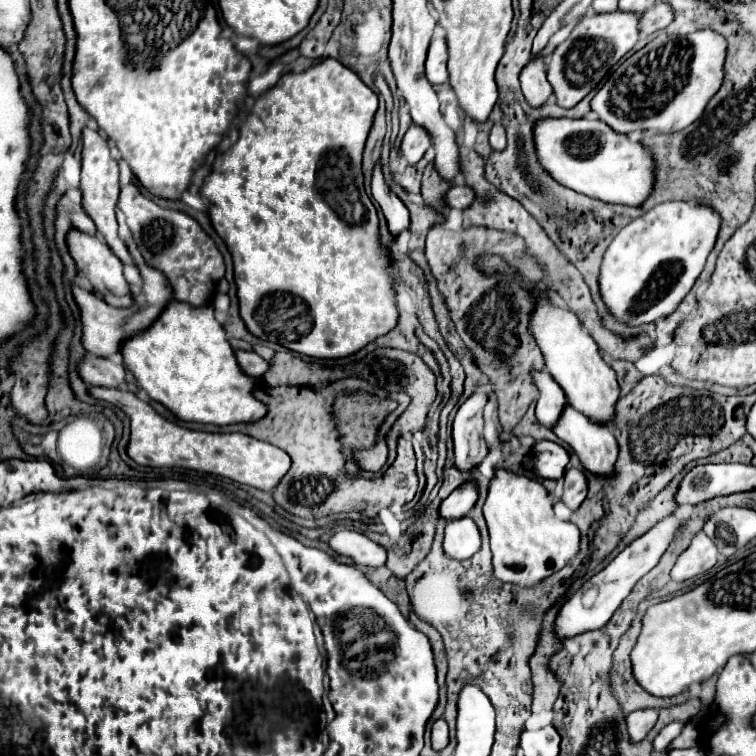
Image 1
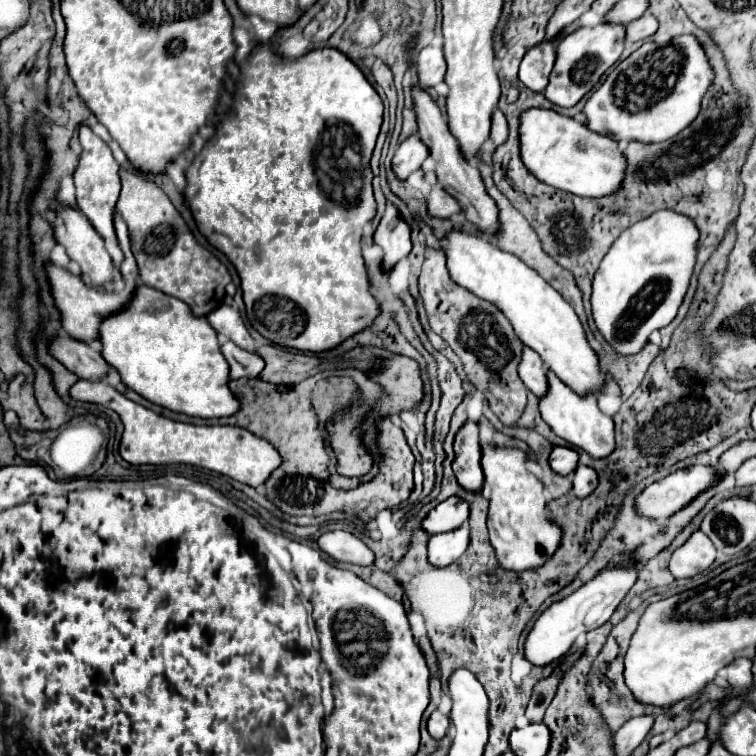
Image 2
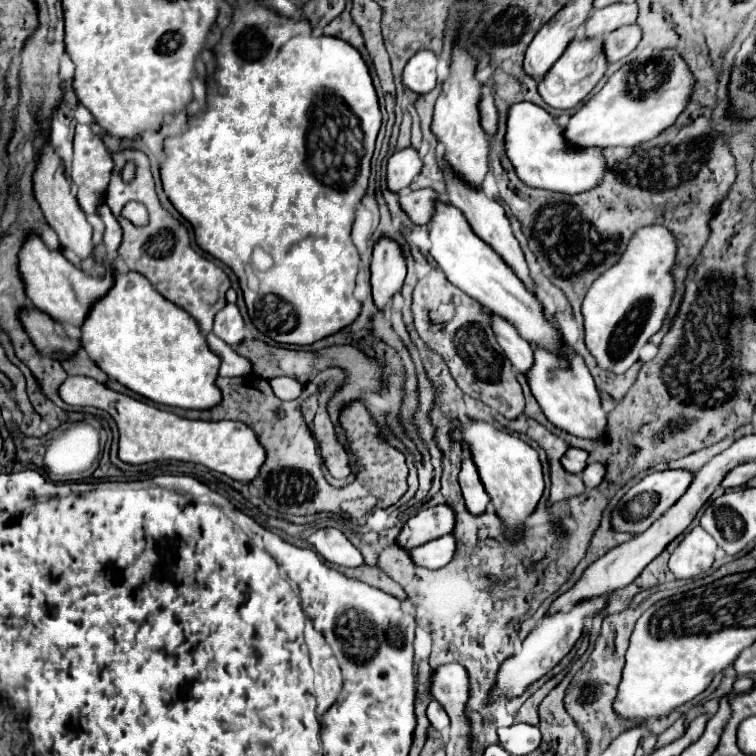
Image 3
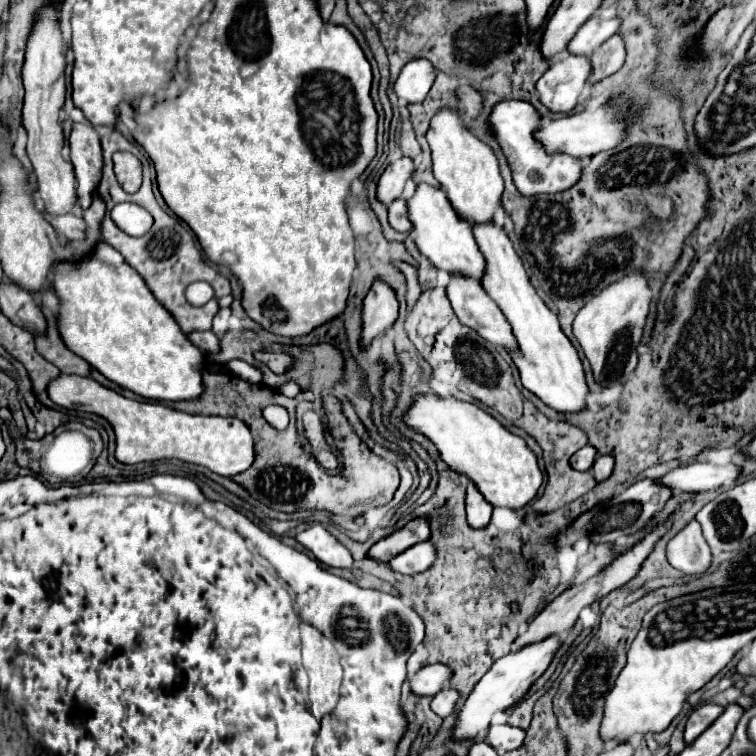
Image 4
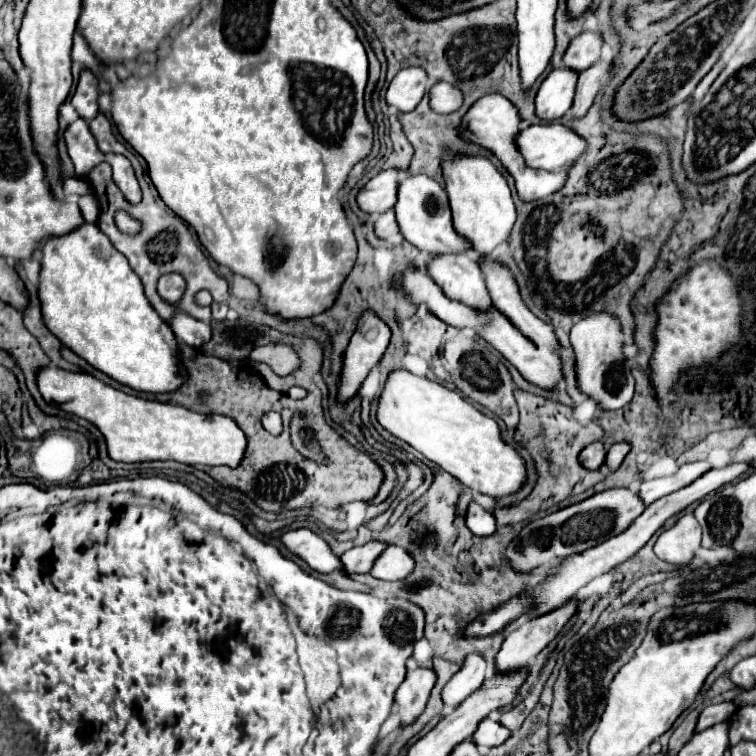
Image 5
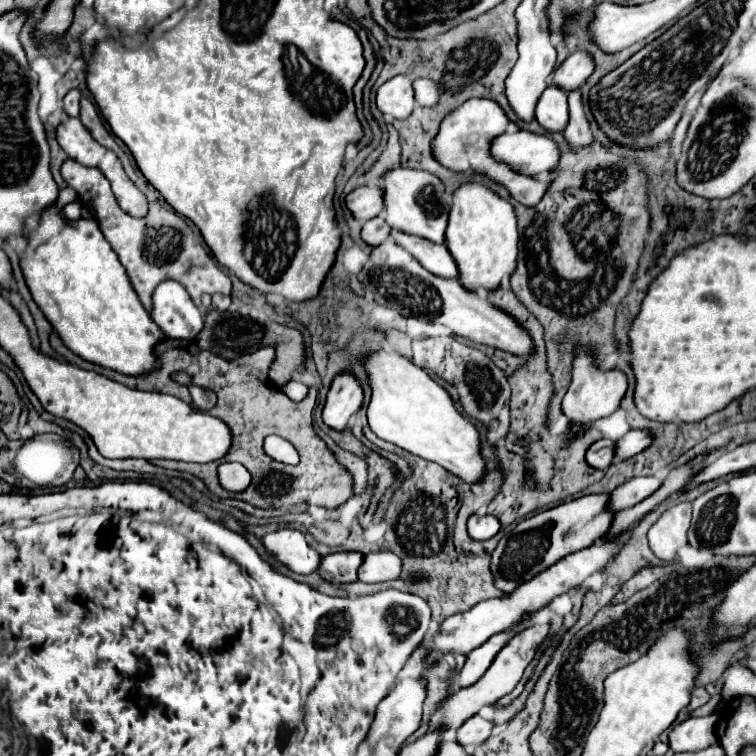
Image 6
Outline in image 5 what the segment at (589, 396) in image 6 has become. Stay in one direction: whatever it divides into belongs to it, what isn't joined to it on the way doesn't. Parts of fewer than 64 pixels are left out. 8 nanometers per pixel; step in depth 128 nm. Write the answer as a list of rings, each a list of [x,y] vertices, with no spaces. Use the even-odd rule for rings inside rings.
[[[596,312],[596,316],[582,318],[570,330],[570,342],[576,354],[578,386],[584,394],[600,402],[604,410],[618,410],[626,406],[634,396],[634,378],[630,362],[624,358],[624,330],[618,316],[610,312]]]

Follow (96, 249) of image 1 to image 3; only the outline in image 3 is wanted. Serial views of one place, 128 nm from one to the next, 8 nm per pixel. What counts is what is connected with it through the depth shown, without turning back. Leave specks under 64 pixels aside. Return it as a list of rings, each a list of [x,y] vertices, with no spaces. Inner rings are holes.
[[[44,144],[44,150],[42,150],[44,156],[40,156],[40,164],[38,164],[38,170],[34,174],[34,194],[36,194],[36,200],[44,212],[44,218],[46,222],[50,224],[50,228],[58,234],[58,240],[60,240],[60,246],[64,250],[70,250],[74,252],[80,260],[88,260],[88,258],[94,258],[94,240],[92,240],[92,226],[88,224],[82,208],[78,206],[78,200],[72,192],[72,184],[70,180],[62,174],[62,168],[60,168],[60,162],[54,154],[54,148],[50,144]]]

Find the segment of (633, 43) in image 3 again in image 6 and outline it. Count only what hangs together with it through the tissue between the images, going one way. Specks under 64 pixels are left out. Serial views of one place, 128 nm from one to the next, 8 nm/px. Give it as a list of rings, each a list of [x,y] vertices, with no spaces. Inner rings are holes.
[[[576,88],[568,94],[568,104],[570,104],[570,120],[564,130],[564,136],[574,148],[582,148],[592,142],[592,132],[582,104],[582,88]]]

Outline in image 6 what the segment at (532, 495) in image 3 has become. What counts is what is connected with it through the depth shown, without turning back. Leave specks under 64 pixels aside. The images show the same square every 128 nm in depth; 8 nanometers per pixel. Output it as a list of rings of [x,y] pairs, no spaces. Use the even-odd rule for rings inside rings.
[[[380,350],[366,362],[372,386],[372,400],[368,406],[368,424],[372,432],[424,460],[440,464],[444,470],[460,476],[466,484],[482,482],[486,476],[486,460],[482,456],[482,440],[478,426],[462,416],[452,396],[436,384],[426,370],[414,366],[396,352]]]

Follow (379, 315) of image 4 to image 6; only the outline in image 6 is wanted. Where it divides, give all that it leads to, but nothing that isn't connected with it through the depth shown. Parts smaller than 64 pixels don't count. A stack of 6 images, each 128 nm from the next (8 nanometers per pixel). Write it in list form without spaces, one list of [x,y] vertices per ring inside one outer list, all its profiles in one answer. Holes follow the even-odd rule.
[[[342,372],[334,378],[326,406],[322,410],[322,420],[336,430],[344,430],[350,416],[360,408],[364,400],[362,382],[352,372]]]

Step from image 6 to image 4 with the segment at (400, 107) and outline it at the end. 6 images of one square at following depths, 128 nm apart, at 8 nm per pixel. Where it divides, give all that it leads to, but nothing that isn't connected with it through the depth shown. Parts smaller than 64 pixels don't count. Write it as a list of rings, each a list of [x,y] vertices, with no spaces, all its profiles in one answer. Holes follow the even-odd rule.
[[[416,58],[402,68],[402,72],[394,84],[394,90],[396,90],[398,98],[404,98],[414,104],[414,102],[422,102],[426,98],[434,80],[436,80],[436,70],[434,70],[432,62],[424,60],[424,58]]]

